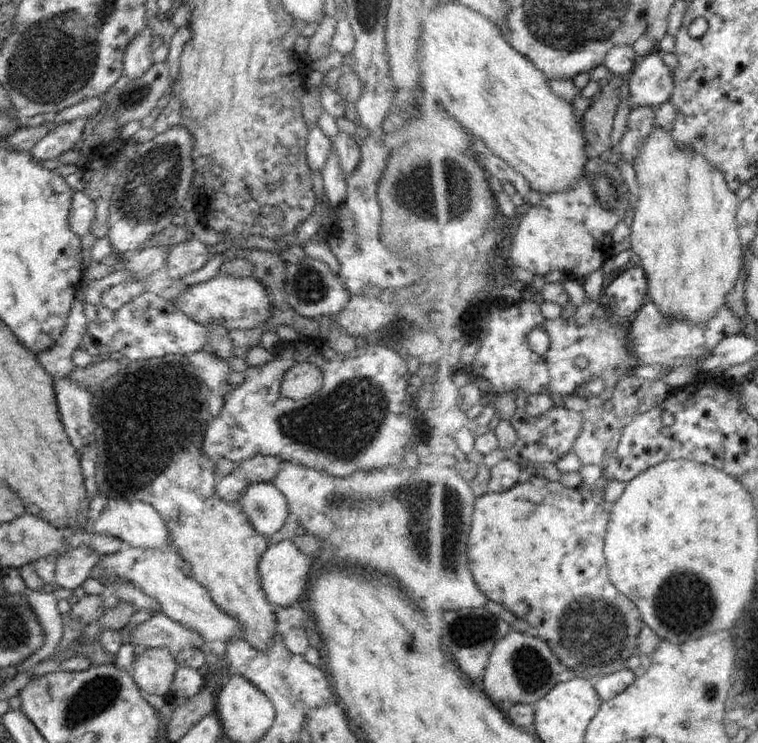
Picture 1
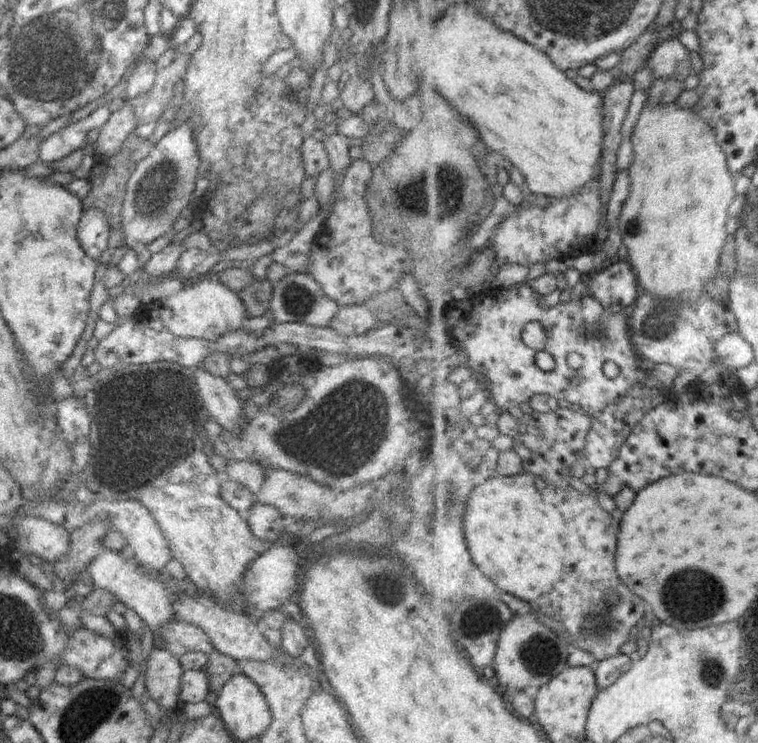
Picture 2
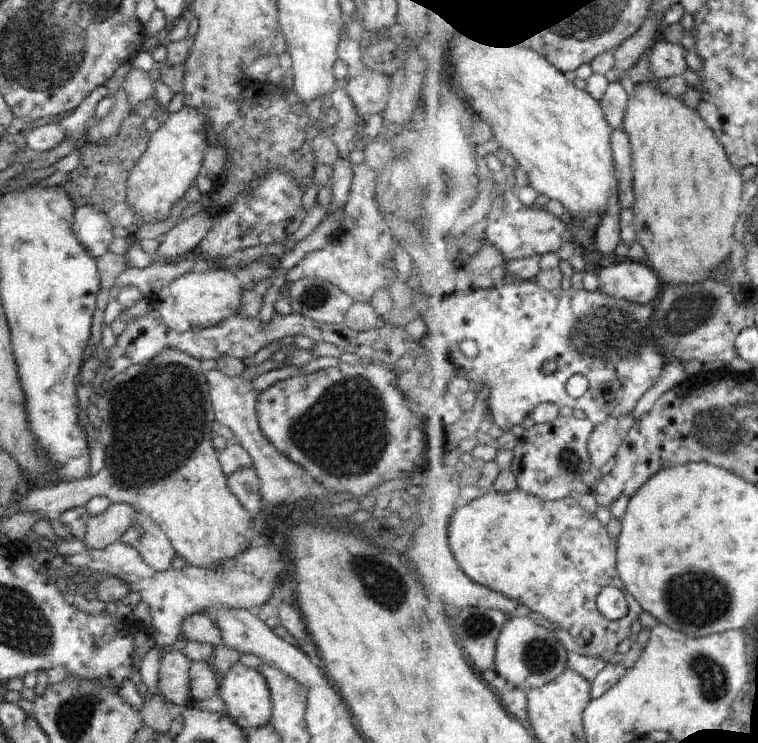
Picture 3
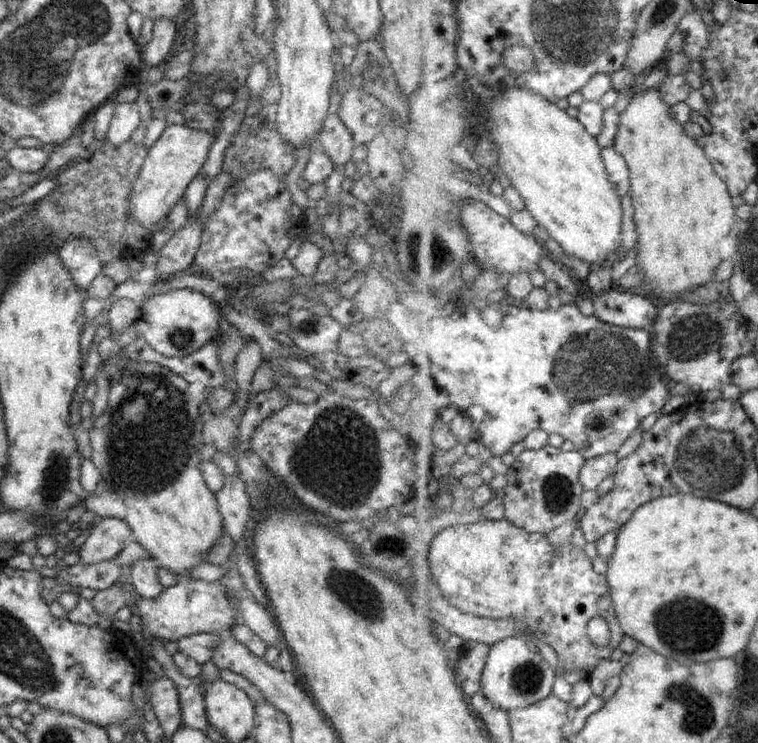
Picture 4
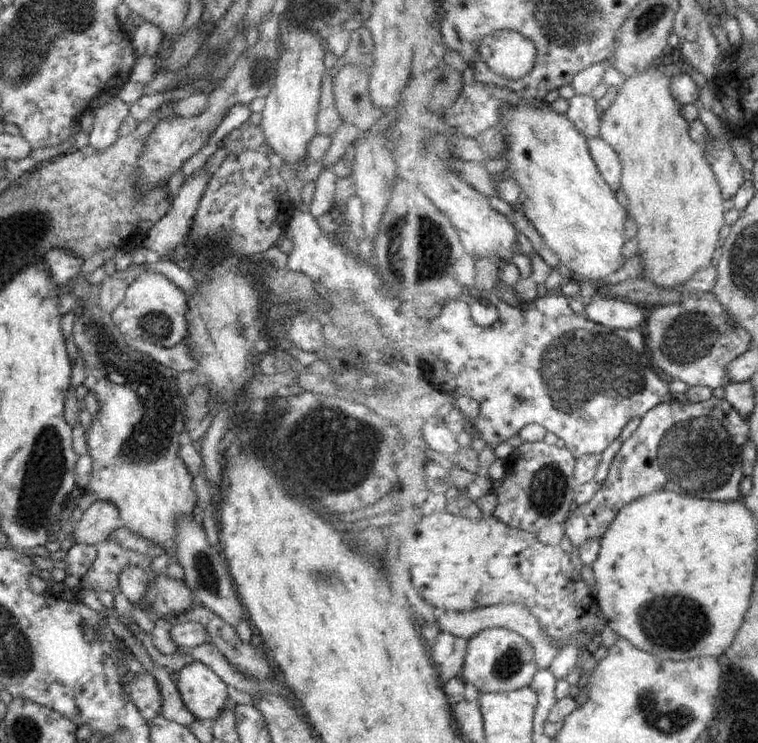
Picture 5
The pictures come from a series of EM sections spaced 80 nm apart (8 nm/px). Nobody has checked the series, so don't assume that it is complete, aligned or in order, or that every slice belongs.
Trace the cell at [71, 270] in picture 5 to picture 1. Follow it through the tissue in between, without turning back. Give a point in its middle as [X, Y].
[81, 216]

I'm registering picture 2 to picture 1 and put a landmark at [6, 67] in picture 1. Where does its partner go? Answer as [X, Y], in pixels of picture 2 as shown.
[10, 67]

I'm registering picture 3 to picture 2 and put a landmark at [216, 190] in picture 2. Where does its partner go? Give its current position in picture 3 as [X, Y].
[220, 184]

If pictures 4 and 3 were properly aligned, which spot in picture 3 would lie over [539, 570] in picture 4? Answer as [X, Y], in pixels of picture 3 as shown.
[553, 542]

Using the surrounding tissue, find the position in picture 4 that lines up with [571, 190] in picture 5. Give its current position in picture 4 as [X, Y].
[582, 193]

